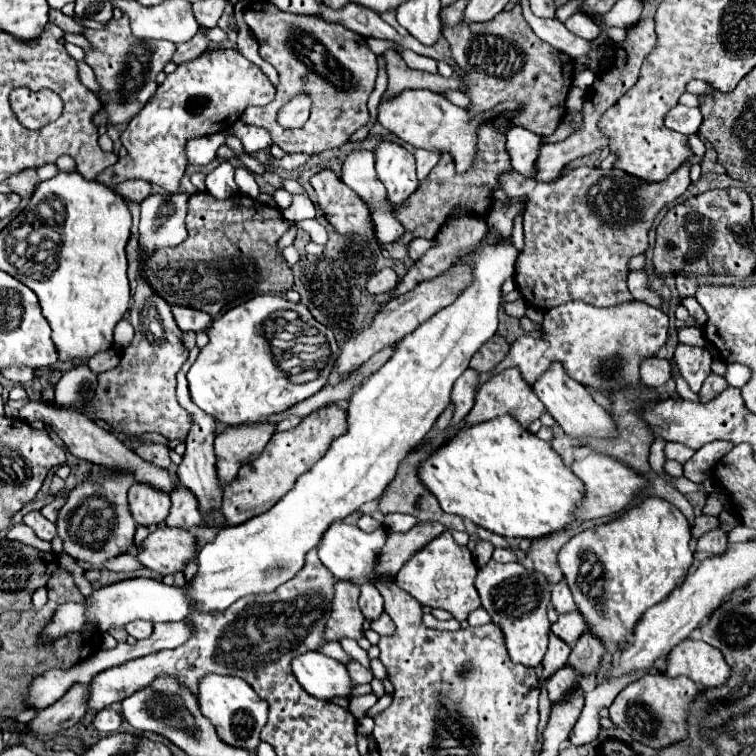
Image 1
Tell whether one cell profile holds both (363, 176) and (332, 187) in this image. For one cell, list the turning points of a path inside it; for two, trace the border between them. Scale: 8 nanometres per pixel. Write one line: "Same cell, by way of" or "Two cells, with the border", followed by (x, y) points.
Two cells, with the border (341, 179), (346, 186), (349, 186), (356, 192), (358, 198), (363, 200), (364, 204), (369, 208), (372, 228), (375, 234), (374, 238)

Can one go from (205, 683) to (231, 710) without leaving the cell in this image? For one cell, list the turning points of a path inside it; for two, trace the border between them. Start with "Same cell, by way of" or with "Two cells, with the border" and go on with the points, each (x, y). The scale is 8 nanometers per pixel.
Same cell, by way of (230, 701)

